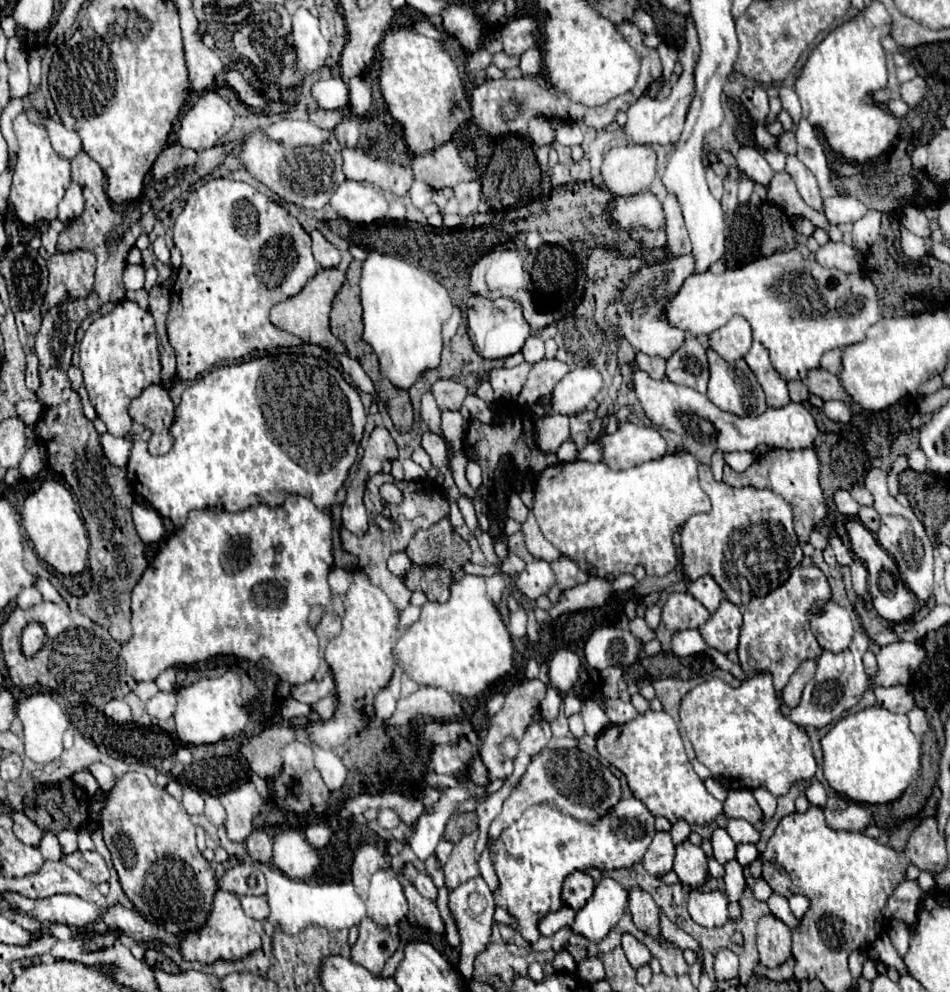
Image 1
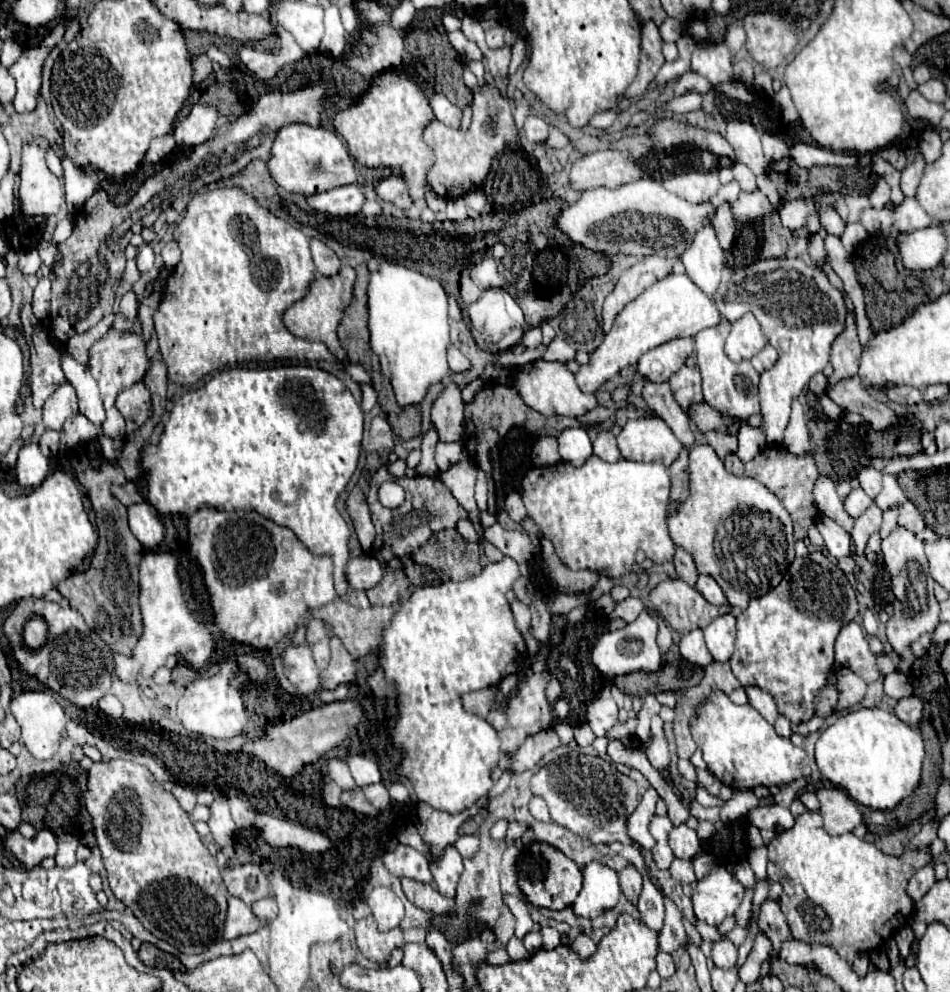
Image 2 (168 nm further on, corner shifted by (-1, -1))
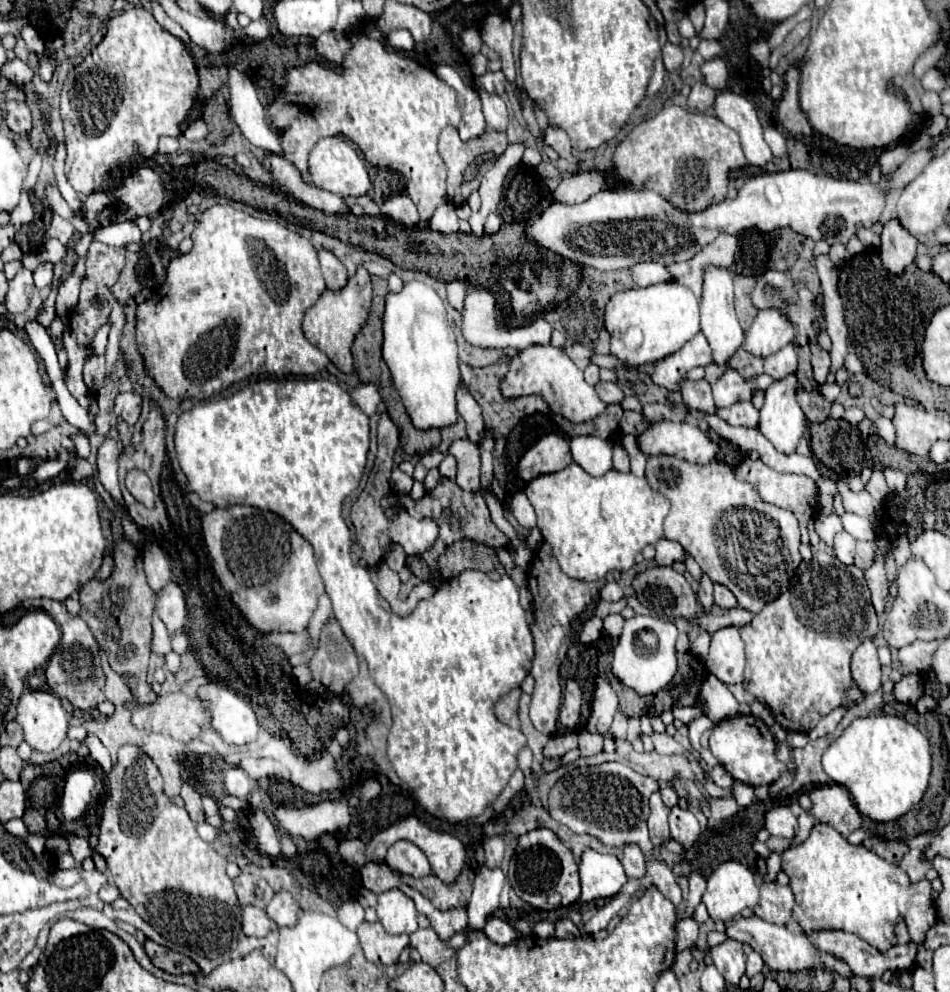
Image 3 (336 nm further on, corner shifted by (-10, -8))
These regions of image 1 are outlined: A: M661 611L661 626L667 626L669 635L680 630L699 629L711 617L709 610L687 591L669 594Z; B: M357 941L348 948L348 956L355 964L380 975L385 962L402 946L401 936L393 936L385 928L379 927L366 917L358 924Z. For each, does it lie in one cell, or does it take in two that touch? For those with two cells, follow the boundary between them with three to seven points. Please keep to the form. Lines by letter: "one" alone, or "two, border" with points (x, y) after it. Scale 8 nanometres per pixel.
A: one
B: one

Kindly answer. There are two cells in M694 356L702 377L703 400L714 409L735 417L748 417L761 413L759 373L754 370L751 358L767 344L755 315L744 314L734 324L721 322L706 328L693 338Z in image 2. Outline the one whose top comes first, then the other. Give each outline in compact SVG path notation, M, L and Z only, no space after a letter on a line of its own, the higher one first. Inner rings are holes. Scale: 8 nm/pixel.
M744 314L734 324L726 338L724 351L734 363L751 360L767 344L765 334L761 331L755 315Z
M729 322L706 328L693 338L695 341L694 356L702 377L703 400L714 409L735 417L748 417L761 413L759 398L759 373L754 370L751 360L734 363L726 356L724 344L731 331Z

